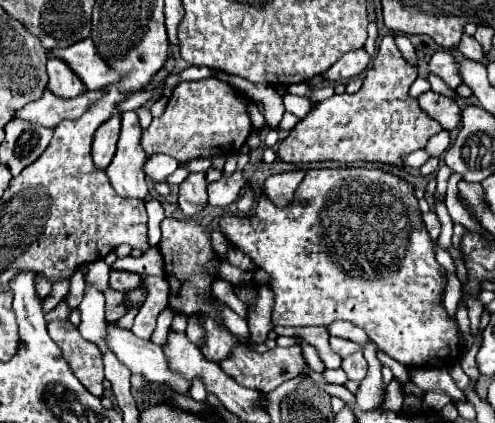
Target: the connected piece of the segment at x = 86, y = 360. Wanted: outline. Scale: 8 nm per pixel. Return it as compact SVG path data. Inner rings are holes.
M53 319L47 323L51 339L63 353L63 359L71 365L71 371L79 381L95 393L95 397L103 395L103 357L97 345L85 341L77 327L69 319Z

